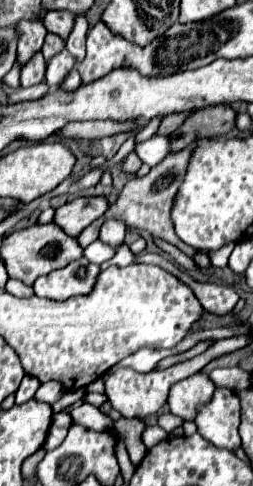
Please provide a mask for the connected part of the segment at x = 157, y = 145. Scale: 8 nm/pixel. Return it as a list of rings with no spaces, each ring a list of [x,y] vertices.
[[[151,137],[151,139],[143,141],[143,143],[139,143],[135,147],[135,153],[143,163],[153,167],[153,165],[161,163],[161,159],[165,159],[169,155],[167,145],[169,145],[169,137]]]

